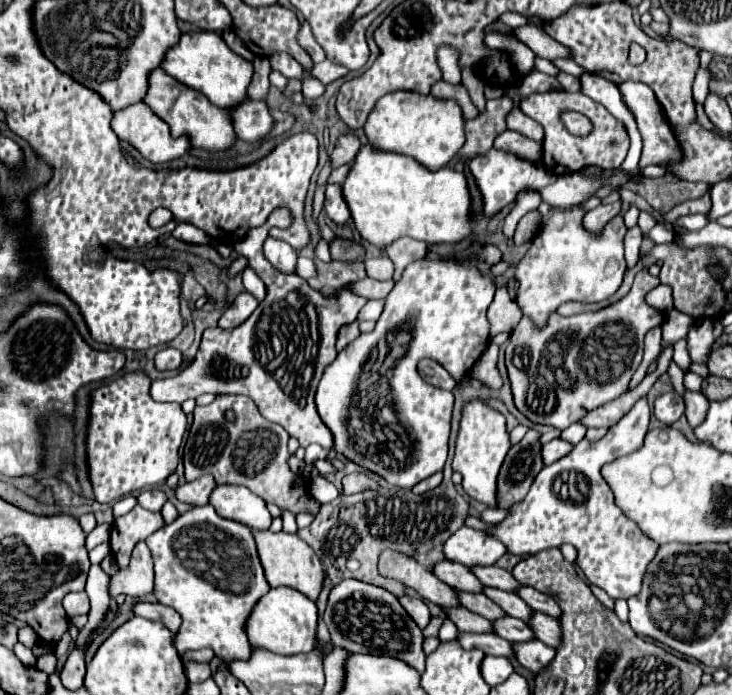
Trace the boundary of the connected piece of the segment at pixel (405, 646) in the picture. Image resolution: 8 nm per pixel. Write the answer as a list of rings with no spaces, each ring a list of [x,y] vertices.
[[[347,578],[335,584],[331,588],[323,620],[335,646],[341,646],[349,652],[393,656],[419,672],[425,670],[425,652],[421,648],[423,632],[399,604],[399,598],[381,586],[373,586],[355,578]]]

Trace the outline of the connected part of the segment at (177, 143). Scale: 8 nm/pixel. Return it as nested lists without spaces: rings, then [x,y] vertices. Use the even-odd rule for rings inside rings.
[[[139,102],[139,104],[133,104],[133,106],[127,106],[123,108],[121,112],[115,112],[113,120],[111,120],[111,128],[113,132],[117,134],[119,140],[131,144],[143,158],[147,158],[149,162],[169,162],[169,160],[175,160],[179,156],[183,156],[191,146],[189,146],[189,140],[187,138],[171,138],[171,132],[169,132],[169,124],[163,122],[153,110],[149,110],[149,106],[145,106],[145,102]]]

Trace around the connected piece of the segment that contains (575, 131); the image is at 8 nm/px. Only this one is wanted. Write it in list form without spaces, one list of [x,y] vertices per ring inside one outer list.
[[[563,110],[563,112],[561,112],[561,122],[565,124],[565,128],[567,128],[573,136],[587,136],[587,134],[591,134],[591,130],[593,130],[591,120],[585,118],[585,116],[579,114],[579,112],[573,112],[573,110]]]

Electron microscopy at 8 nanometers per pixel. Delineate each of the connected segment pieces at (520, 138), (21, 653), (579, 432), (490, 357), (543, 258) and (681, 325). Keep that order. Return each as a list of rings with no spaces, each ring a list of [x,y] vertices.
[[[505,130],[501,132],[497,138],[495,138],[495,148],[499,150],[505,150],[505,152],[511,152],[523,160],[529,160],[529,162],[537,162],[541,160],[541,142],[537,140],[531,140],[515,130]]]
[[[17,644],[17,646],[13,648],[13,652],[15,652],[15,656],[21,660],[23,666],[27,666],[27,668],[33,668],[33,666],[35,666],[35,656],[33,656],[33,652],[31,652],[29,648],[25,648],[23,644]]]
[[[575,422],[575,424],[571,424],[569,428],[565,428],[565,430],[561,432],[561,436],[565,436],[569,442],[577,444],[579,440],[585,438],[585,432],[587,432],[587,428],[585,428],[581,422]]]
[[[491,342],[471,368],[471,378],[479,380],[485,388],[491,388],[491,390],[501,390],[503,386],[503,378],[497,370],[497,354],[499,354],[499,346]]]
[[[581,204],[557,208],[515,268],[515,280],[519,282],[515,300],[523,316],[531,318],[537,328],[543,328],[563,302],[603,302],[613,296],[623,282],[627,270],[623,258],[623,238],[627,232],[623,216],[611,218],[601,232],[585,230],[583,216],[585,210]]]
[[[676,309],[671,310],[665,316],[664,323],[662,324],[662,342],[661,352],[670,344],[674,344],[680,339],[687,336],[690,328],[692,327],[693,319],[685,313],[682,313]]]

